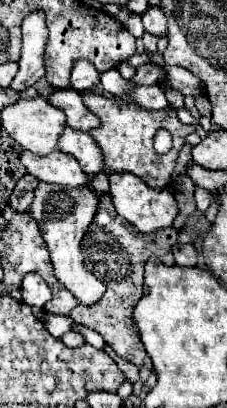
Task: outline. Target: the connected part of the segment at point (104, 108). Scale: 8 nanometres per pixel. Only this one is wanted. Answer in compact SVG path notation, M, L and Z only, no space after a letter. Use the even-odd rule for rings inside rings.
M85 92L83 102L101 120L101 126L93 128L93 132L89 132L89 134L95 138L95 142L99 144L99 148L105 156L105 168L109 168L111 172L127 170L127 172L139 176L141 180L145 180L153 188L161 188L161 186L169 184L179 148L185 144L185 138L195 130L195 126L183 124L177 118L177 110L171 106L167 106L165 110L157 110L157 112L143 110L135 102L123 102L119 98L105 98L95 92ZM159 128L169 130L173 136L173 148L171 148L171 152L167 152L163 156L153 150L153 136Z

